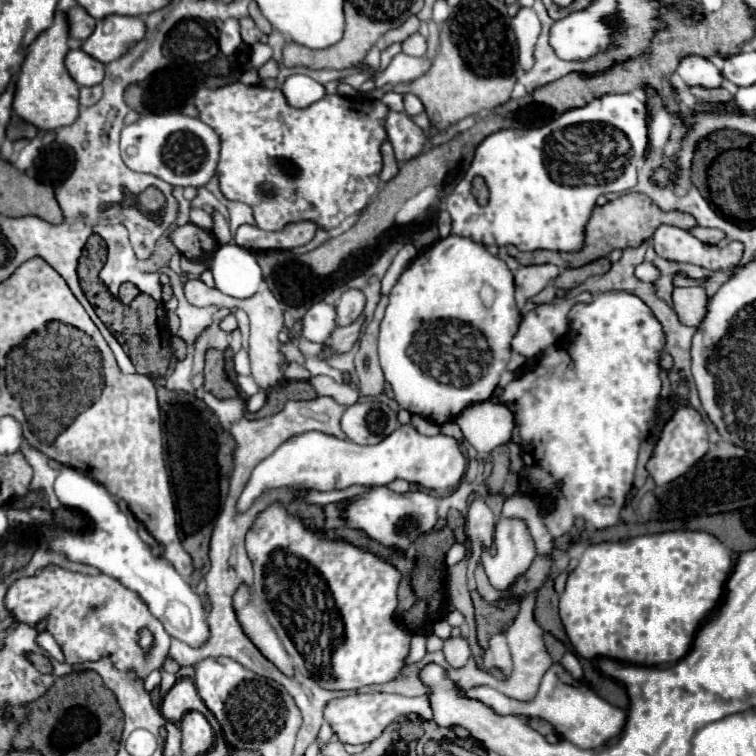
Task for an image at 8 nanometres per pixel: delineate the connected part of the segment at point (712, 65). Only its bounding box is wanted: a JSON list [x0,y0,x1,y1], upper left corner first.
[676,54,724,88]

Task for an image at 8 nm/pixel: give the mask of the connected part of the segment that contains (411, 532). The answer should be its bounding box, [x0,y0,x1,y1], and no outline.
[342,486,438,552]

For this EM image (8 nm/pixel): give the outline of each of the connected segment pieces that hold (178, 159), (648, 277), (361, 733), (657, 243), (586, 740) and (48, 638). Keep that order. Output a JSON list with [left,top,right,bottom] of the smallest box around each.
[[120,112,220,186],[634,261,660,282],[324,694,432,744],[652,226,742,272],[466,664,626,748],[38,632,64,662]]

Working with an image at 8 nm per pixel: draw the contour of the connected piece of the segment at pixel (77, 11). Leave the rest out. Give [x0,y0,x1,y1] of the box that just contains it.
[66,6,96,40]

